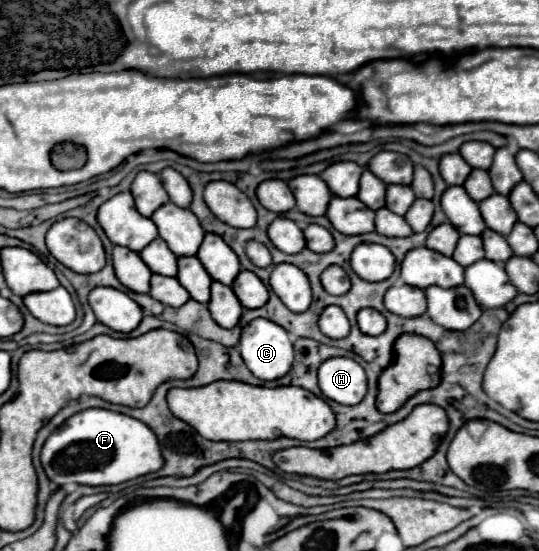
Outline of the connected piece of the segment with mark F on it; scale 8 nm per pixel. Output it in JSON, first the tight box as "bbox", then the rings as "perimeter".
{"bbox":[40,408,164,486],"perimeter":[[[102,408],[82,410],[74,416],[70,416],[60,428],[56,428],[42,446],[40,462],[42,462],[42,468],[44,468],[46,476],[56,486],[64,486],[64,484],[70,484],[70,482],[84,484],[84,486],[122,484],[126,480],[156,472],[156,470],[160,470],[160,464],[164,464],[160,460],[158,440],[154,436],[154,432],[144,422],[140,422],[136,418],[130,418],[130,416],[124,416],[124,414],[118,414],[118,412],[112,412],[112,410],[102,410]]]}

